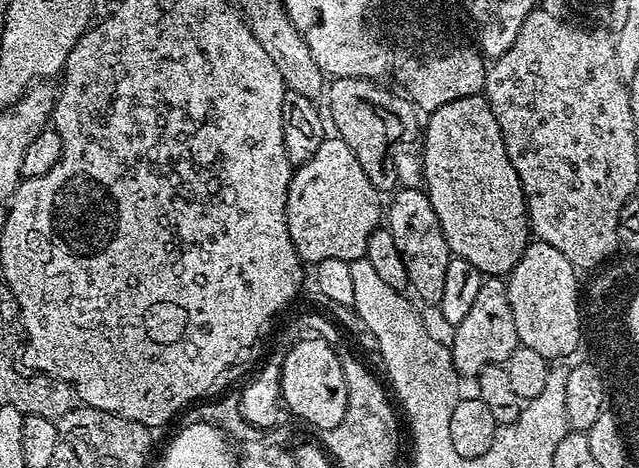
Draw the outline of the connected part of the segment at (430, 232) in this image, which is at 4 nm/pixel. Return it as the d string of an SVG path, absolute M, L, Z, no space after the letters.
M420 187L397 188L391 197L392 202L386 205L386 228L393 236L398 255L405 264L407 288L416 292L426 304L435 306L442 295L442 279L446 279L446 263L450 254L438 217L434 215L434 207L427 192Z

